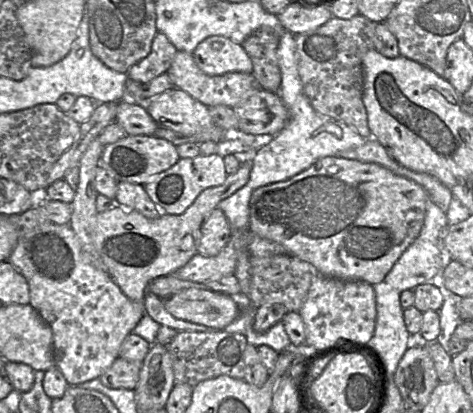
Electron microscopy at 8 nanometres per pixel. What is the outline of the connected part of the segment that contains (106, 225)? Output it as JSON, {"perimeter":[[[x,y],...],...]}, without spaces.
{"perimeter":[[[252,161],[240,164],[238,171],[229,174],[222,185],[201,192],[181,215],[162,214],[157,219],[148,219],[138,211],[120,205],[98,212],[93,242],[105,270],[121,291],[133,301],[143,301],[152,280],[173,274],[198,254],[200,230],[205,218],[222,200],[246,185],[252,168]]]}

